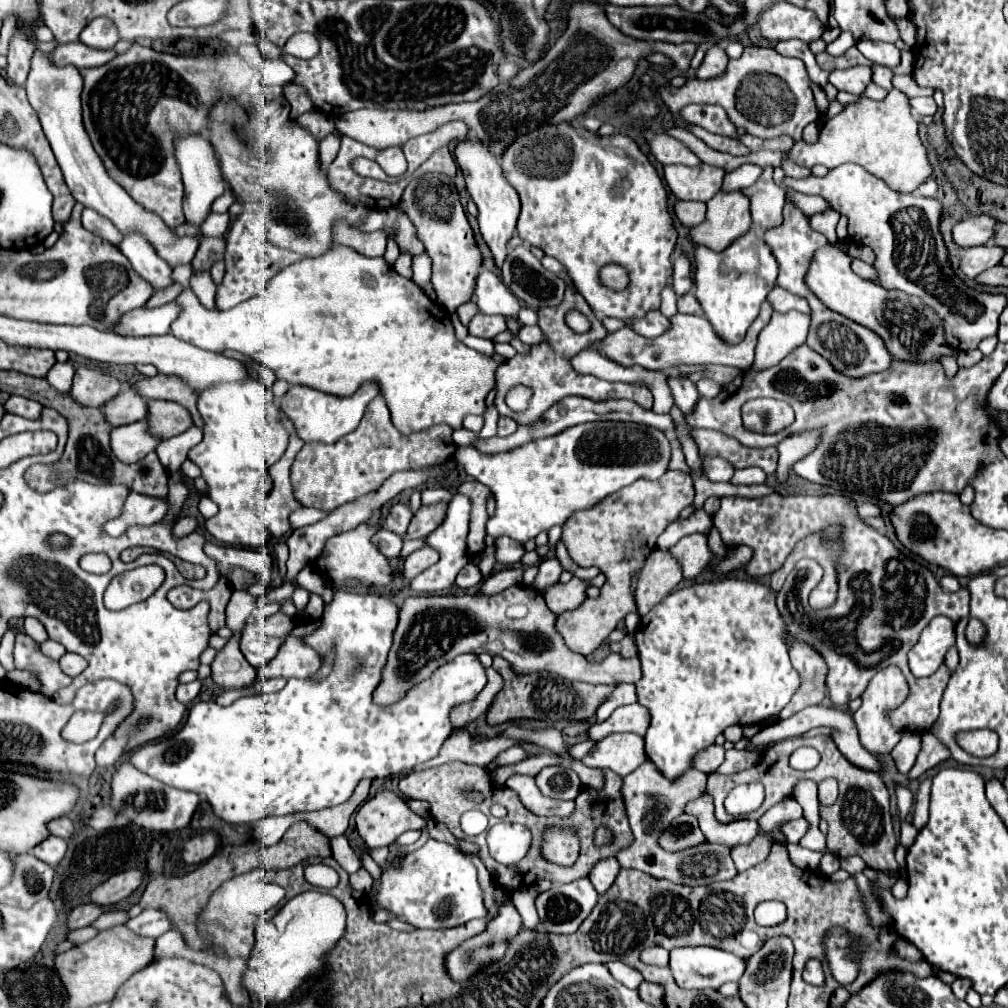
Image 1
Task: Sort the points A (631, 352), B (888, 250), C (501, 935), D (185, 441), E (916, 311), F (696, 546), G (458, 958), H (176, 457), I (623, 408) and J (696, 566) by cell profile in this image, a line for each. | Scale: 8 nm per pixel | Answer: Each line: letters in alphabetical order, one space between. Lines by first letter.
A
B
C G
D H
E
F J
I

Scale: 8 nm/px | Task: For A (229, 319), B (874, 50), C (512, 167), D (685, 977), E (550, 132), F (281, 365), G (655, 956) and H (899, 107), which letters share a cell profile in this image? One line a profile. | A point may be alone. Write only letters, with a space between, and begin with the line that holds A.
A F
B
C E
D
G
H

